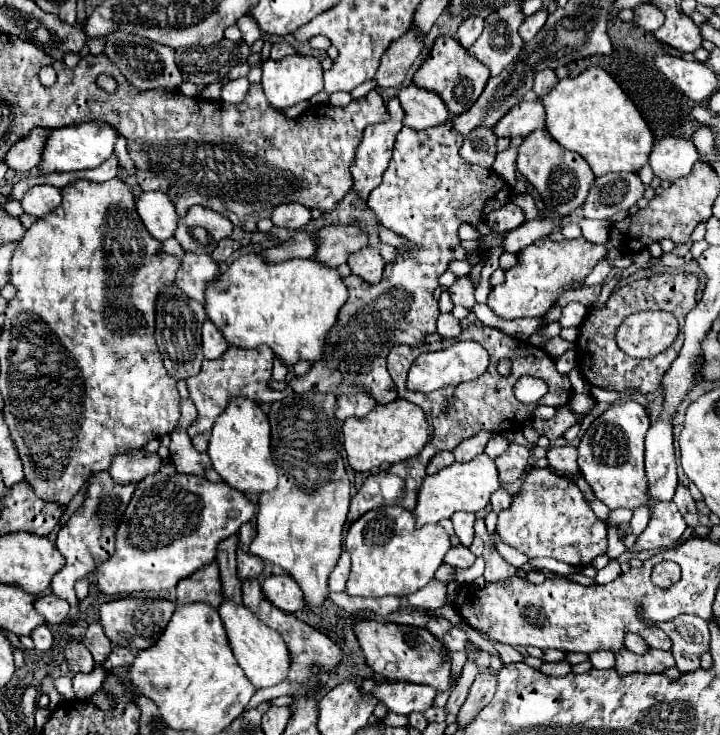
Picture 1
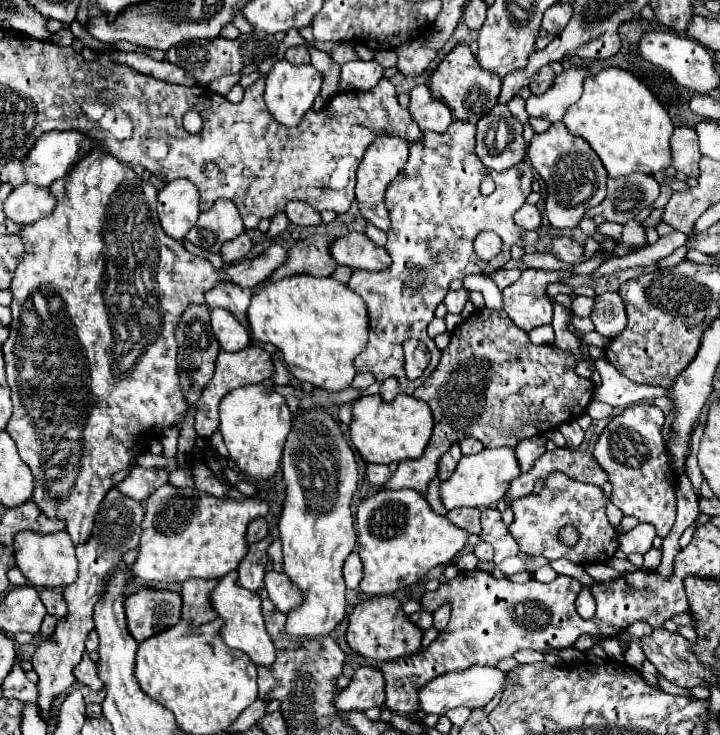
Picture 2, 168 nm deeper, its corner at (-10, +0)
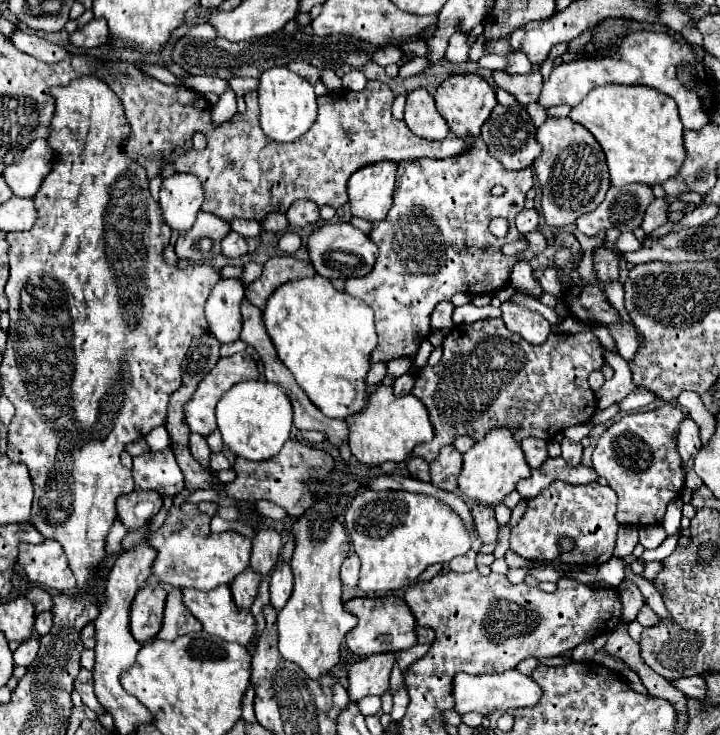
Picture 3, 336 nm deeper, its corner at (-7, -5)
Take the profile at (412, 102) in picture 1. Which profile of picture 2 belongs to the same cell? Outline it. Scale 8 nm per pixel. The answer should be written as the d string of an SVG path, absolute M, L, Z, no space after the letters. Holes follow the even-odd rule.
M418 85L410 91L408 111L422 131L444 133L454 121L450 109L442 101L432 97L428 85Z

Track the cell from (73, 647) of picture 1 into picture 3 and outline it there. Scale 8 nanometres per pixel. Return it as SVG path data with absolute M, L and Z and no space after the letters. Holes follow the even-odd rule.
M81 668L79 676L77 676L77 680L75 680L75 690L81 694L81 700L83 700L83 704L85 704L87 708L91 708L91 710L93 710L97 716L105 712L105 710L103 710L103 706L99 704L99 700L97 700L97 698L95 698L95 694L93 694L91 670L85 670L85 668Z

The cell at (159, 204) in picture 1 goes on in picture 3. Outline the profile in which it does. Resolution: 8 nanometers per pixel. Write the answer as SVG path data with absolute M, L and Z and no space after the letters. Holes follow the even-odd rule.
M191 174L167 176L161 184L159 206L165 224L171 230L185 232L193 226L203 202L203 188Z

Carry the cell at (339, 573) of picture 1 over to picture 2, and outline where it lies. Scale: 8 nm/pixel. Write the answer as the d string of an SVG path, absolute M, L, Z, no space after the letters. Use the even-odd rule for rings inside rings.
M354 551L348 555L346 563L344 563L344 581L348 589L356 589L360 585L362 579L362 561L360 555Z

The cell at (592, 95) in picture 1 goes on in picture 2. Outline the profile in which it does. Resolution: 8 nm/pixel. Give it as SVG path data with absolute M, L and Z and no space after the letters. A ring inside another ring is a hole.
M608 67L600 71L598 75L592 75L584 81L584 93L578 103L568 107L564 115L564 123L570 129L570 133L584 137L590 147L598 153L602 159L606 171L610 177L624 177L634 171L654 175L658 171L664 171L672 165L672 151L670 151L670 137L674 131L674 125L670 121L668 111L658 101L658 97L630 71L620 67Z

